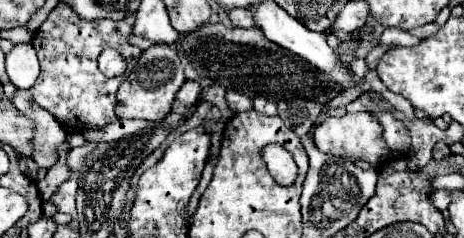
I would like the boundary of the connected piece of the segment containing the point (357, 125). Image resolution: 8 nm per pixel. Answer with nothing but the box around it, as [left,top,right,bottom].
[313,112,389,168]

